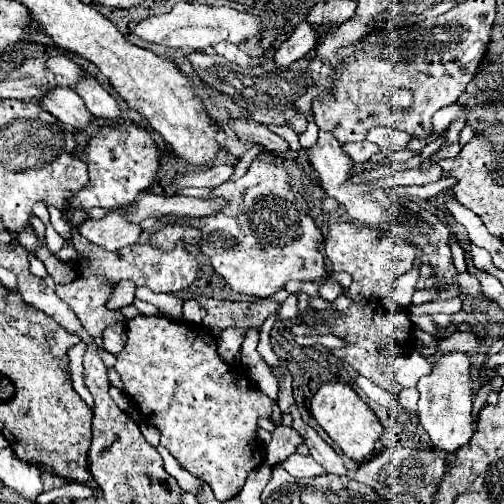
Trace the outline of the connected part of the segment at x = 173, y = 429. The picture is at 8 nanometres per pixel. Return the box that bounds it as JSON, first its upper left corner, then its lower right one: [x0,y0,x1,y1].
[114,314,272,502]

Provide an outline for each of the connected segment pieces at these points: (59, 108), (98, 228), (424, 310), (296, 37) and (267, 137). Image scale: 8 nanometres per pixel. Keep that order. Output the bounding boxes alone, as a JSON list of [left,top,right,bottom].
[[38,88,94,128],[78,212,142,250],[409,297,462,315],[274,22,322,66],[228,116,288,156]]

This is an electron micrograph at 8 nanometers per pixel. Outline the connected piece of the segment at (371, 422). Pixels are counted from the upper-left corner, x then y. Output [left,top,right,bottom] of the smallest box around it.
[308,382,382,462]

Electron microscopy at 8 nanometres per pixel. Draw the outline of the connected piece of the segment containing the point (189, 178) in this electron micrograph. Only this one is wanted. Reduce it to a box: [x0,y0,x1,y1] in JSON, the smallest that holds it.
[174,166,234,188]

